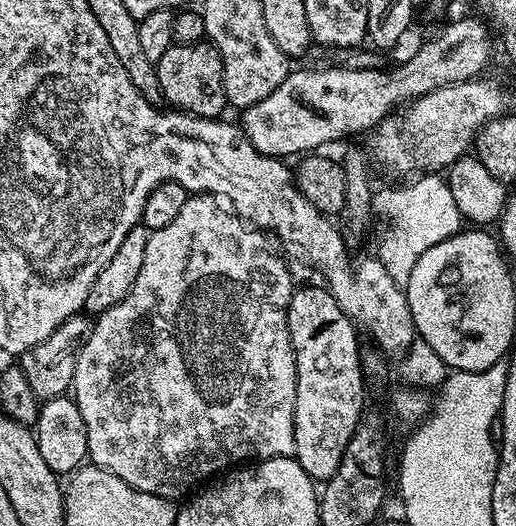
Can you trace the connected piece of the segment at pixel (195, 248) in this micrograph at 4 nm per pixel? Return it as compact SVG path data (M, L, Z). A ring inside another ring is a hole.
M190 194L180 216L176 216L172 224L167 224L165 228L151 233L148 249L144 251L144 265L140 268L140 276L136 276L136 284L132 284L132 292L128 292L128 296L124 296L120 304L97 315L82 347L78 349L76 360L72 397L74 403L80 408L80 416L84 416L84 428L88 432L86 452L89 461L93 465L120 476L124 484L140 492L148 492L152 496L171 500L178 500L189 495L199 484L239 464L263 458L294 457L296 444L294 413L296 412L298 377L286 309L290 304L290 297L294 295L296 283L290 274L289 265L285 261L282 263L274 255L269 242L271 239L257 226L247 224L229 209L221 210L217 204L219 205L211 195Z

